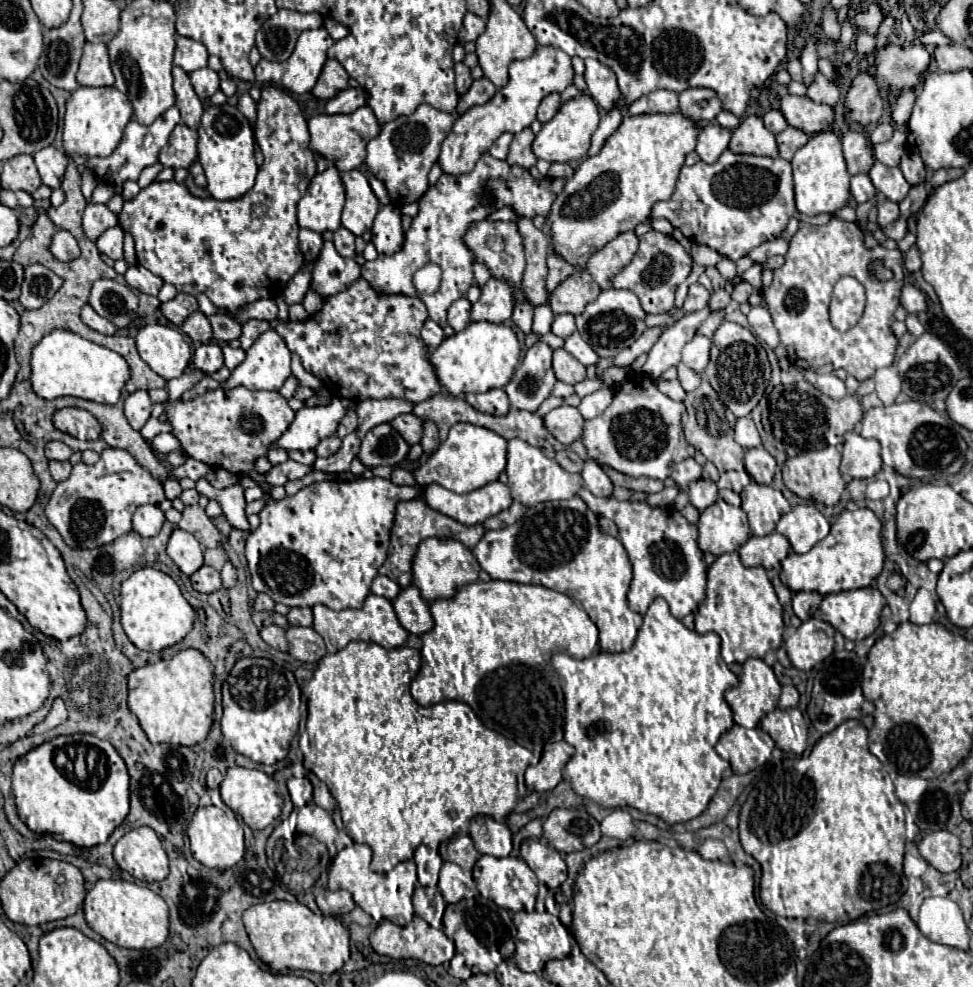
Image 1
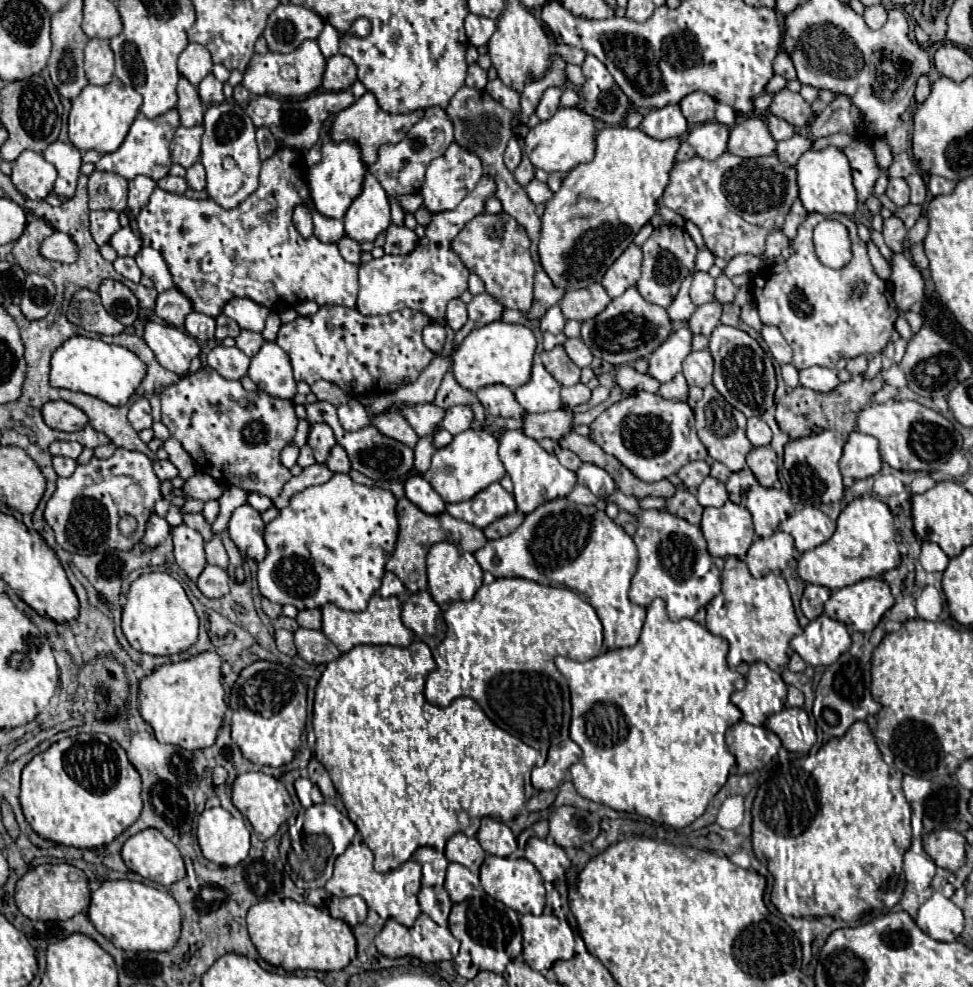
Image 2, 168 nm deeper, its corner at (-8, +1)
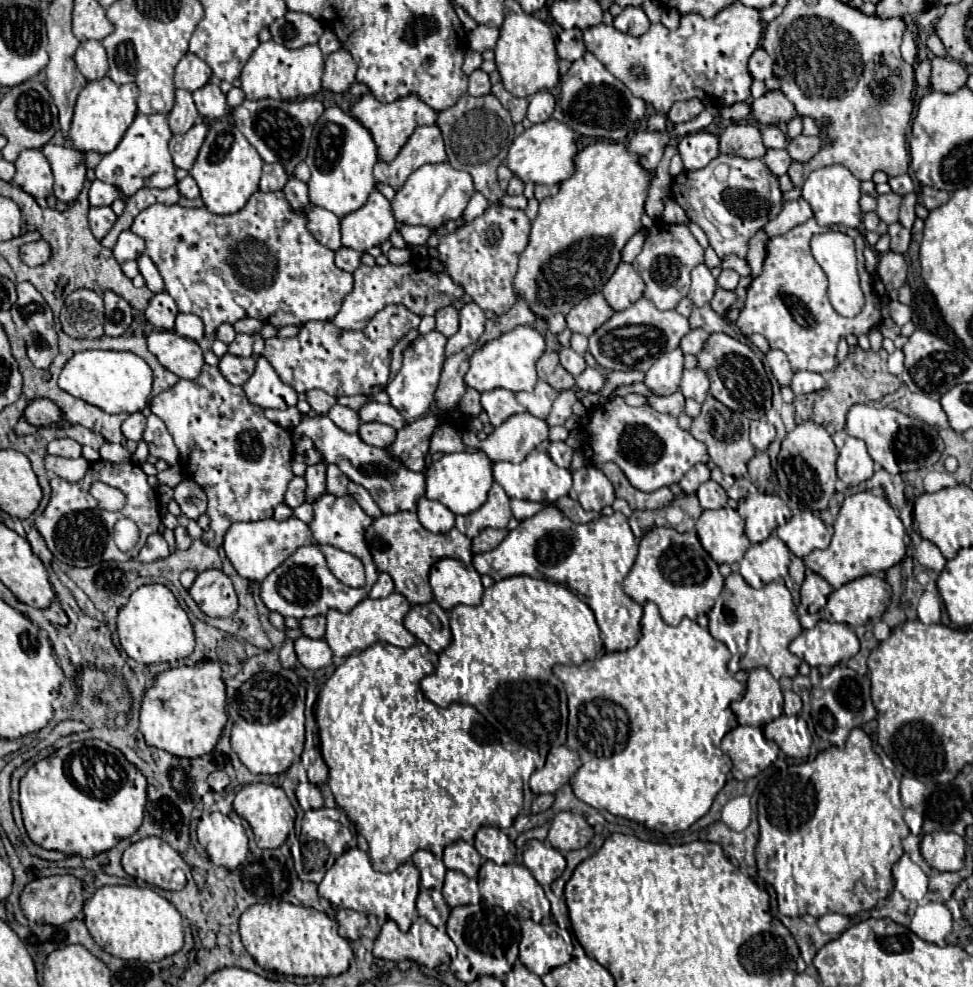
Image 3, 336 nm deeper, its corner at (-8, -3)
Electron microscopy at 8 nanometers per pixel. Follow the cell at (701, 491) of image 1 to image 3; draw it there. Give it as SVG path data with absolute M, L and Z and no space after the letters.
M705 481L699 489L697 489L697 497L703 509L721 509L727 505L727 493L725 489L715 483L715 481Z

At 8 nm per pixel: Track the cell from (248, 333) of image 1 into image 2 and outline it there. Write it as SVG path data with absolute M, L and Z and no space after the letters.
M243 329L243 331L239 333L239 337L235 339L235 345L237 345L237 349L241 349L247 357L253 357L253 355L259 351L259 347L263 345L263 335Z

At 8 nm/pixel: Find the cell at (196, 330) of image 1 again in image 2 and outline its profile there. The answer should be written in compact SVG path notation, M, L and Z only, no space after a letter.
M191 311L185 317L185 331L195 337L197 341L213 341L213 333L215 333L215 319L207 317L203 313Z

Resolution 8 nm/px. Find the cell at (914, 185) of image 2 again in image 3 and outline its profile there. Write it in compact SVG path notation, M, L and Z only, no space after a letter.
M907 193L903 197L903 203L901 203L901 213L899 213L899 221L905 225L905 227L913 227L913 221L915 221L915 205L917 205L917 195L915 193Z

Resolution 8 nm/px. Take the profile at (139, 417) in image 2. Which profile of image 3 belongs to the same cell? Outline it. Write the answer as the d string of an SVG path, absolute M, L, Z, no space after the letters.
M131 413L123 425L121 425L121 431L127 439L135 439L139 441L143 437L143 431L145 431L145 425L147 425L147 417L143 413Z

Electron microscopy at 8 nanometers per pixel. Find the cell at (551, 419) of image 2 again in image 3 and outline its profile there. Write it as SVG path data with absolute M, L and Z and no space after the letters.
M531 413L511 415L503 425L484 441L480 441L472 431L465 431L462 436L464 445L481 448L491 461L523 461L541 441L549 439L549 425L545 419L535 419Z

